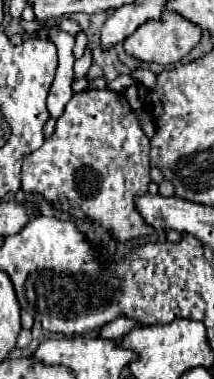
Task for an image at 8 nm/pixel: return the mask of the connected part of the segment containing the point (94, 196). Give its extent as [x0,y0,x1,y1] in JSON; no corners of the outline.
[21,89,151,241]

